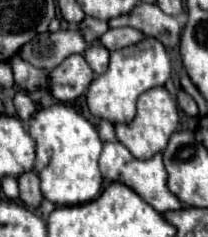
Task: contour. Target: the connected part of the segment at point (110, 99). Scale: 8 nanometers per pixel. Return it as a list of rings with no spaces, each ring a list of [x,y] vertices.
[[[143,37],[141,43],[135,43],[133,47],[111,51],[107,71],[103,75],[97,75],[87,89],[87,107],[97,119],[107,119],[111,123],[129,123],[135,117],[137,97],[151,87],[165,85],[169,73],[171,63],[163,43],[153,37]]]

